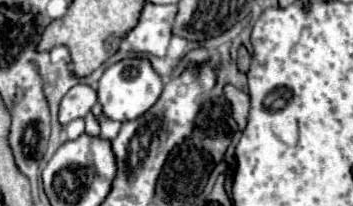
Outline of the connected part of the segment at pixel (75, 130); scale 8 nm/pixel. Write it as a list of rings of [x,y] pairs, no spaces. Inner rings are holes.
[[[83,118],[71,120],[65,130],[67,130],[67,138],[69,138],[69,140],[75,140],[75,136],[81,136],[81,134],[85,132],[85,120],[83,120]]]

